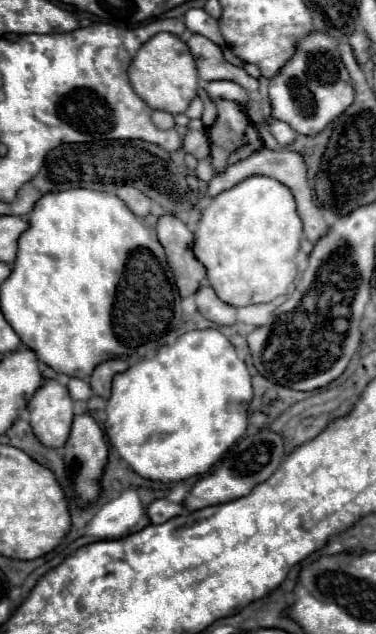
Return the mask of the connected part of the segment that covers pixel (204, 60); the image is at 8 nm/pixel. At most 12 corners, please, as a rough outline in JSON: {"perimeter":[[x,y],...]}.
{"perimeter":[[193,34],[187,46],[201,80],[233,80],[249,92],[259,82],[229,64],[221,48]]}

